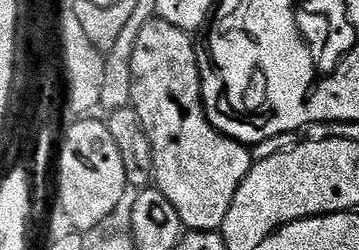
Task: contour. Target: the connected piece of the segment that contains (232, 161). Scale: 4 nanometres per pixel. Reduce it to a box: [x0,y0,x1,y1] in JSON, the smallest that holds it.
[130,20,244,232]

